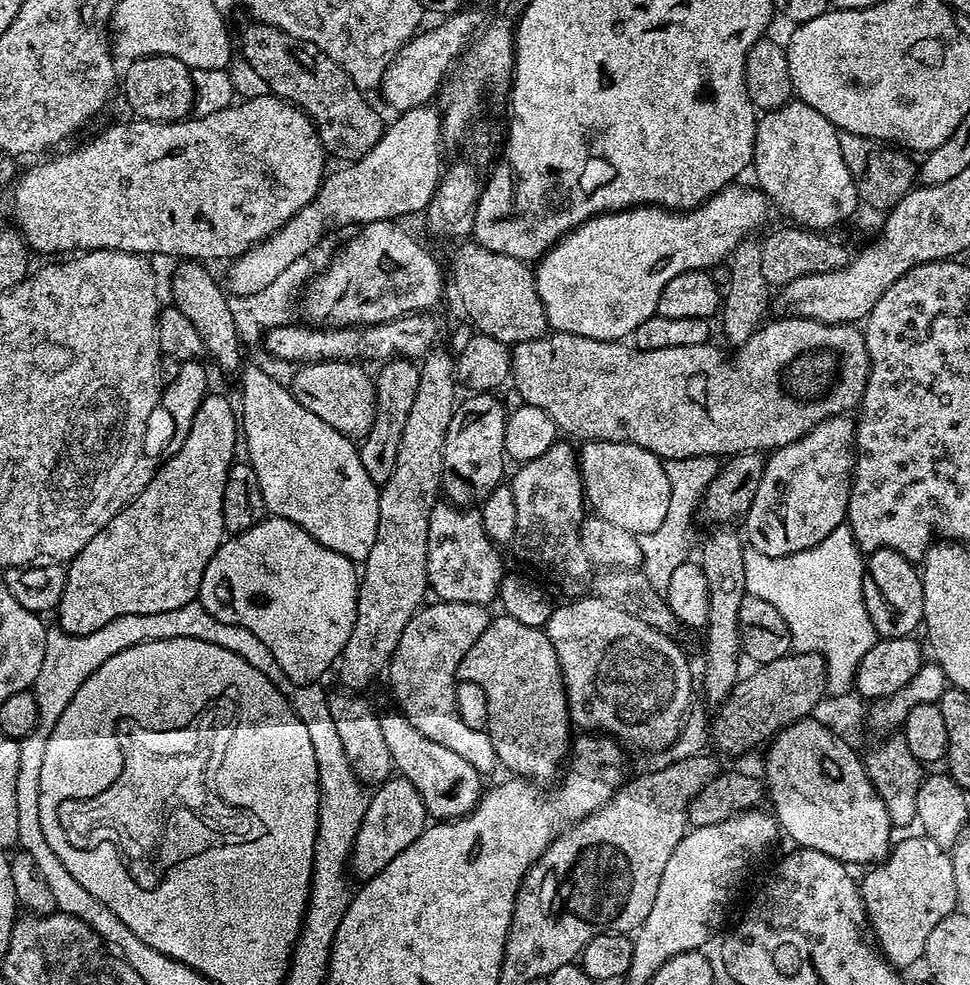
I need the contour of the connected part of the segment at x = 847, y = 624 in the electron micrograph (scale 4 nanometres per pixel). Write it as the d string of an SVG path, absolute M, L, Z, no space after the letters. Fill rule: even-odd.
M847 523L830 530L830 534L822 538L822 542L798 554L767 556L750 546L744 549L742 566L746 570L747 595L770 602L770 606L774 606L774 610L778 610L778 614L786 618L786 626L790 630L792 647L795 651L817 652L824 659L828 675L827 691L834 696L847 693L855 685L858 666L862 658L866 658L866 650L874 647L878 639L867 614L866 602L863 600L865 565L865 557L854 542Z

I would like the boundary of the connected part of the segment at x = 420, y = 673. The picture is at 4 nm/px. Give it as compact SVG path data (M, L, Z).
M443 602L429 603L421 607L414 618L406 626L402 638L392 655L392 662L386 669L388 684L392 687L392 696L397 700L399 711L408 717L408 720L426 734L426 738L432 738L434 742L442 742L442 746L447 746L454 750L454 754L462 754L474 770L480 772L481 777L488 778L492 771L500 768L500 759L494 750L494 742L490 742L487 731L483 727L471 728L464 721L464 716L460 713L460 704L456 701L456 680L462 658L466 658L466 650L478 642L482 630L486 630L490 619L489 609L483 604L471 604L470 602Z

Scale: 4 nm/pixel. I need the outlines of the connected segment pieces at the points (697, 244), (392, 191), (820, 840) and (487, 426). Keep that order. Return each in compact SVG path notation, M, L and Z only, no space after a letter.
M733 182L718 194L714 194L710 199L699 204L697 208L676 211L659 206L637 206L635 208L625 208L619 212L603 212L600 216L593 216L586 223L578 225L573 232L569 232L548 253L540 257L534 268L538 298L542 298L542 306L546 310L549 329L565 332L566 334L578 334L582 338L594 338L595 340L623 341L625 338L631 337L632 332L638 330L638 326L642 326L642 322L646 322L646 318L656 315L658 298L662 298L662 290L666 290L666 282L670 282L670 278L678 278L678 274L683 272L708 270L721 262L727 261L733 250L753 235L752 231L755 228L760 228L767 222L768 212L770 213L768 198L763 192L755 187L752 188L743 188L740 182Z
M425 106L399 113L395 119L393 124L391 121L385 127L378 146L374 146L370 154L358 161L345 163L337 172L329 171L315 198L302 206L290 222L231 261L232 277L227 287L232 296L253 296L258 294L258 290L270 286L286 266L305 259L303 256L323 238L327 228L340 228L343 224L363 226L425 211L441 179L442 116L435 107Z
M813 718L794 722L777 732L767 745L762 780L770 804L772 800L770 811L776 817L779 831L783 835L785 832L793 840L793 845L830 854L830 858L841 860L845 866L872 866L887 857L894 825L886 814L882 798L870 782L868 771L864 769L861 753L856 753L848 742Z
M474 392L464 397L456 405L456 413L450 418L450 426L446 430L444 443L444 478L442 492L451 503L465 509L483 504L493 490L505 479L504 464L504 421L506 407L499 400L496 392Z

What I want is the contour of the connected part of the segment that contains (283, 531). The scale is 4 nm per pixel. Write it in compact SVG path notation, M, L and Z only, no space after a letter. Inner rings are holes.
M269 515L245 532L229 535L210 558L200 583L199 599L218 622L246 626L274 654L282 674L295 684L316 684L319 676L340 659L354 630L358 568L286 518Z

